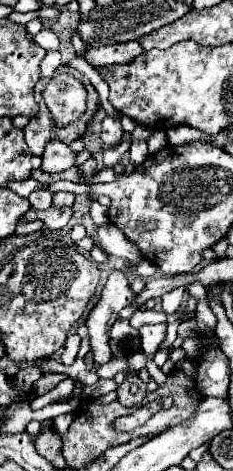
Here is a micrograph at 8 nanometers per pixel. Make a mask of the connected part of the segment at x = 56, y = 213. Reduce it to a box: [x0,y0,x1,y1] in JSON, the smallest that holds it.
[18,208,72,230]

